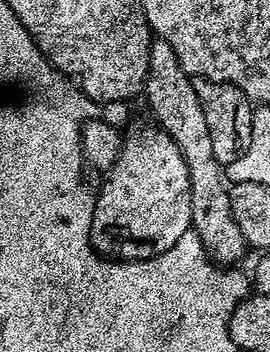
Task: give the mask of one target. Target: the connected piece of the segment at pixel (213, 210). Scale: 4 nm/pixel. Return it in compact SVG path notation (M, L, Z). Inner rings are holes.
M154 41L149 48L149 71L145 77L143 98L149 101L156 125L167 131L183 152L188 166L191 188L192 229L200 236L205 250L220 265L231 266L247 252L243 234L231 216L230 194L225 171L221 162L215 160L211 134L203 108L199 108L199 96L195 96L193 78L179 64L179 58L165 42Z

